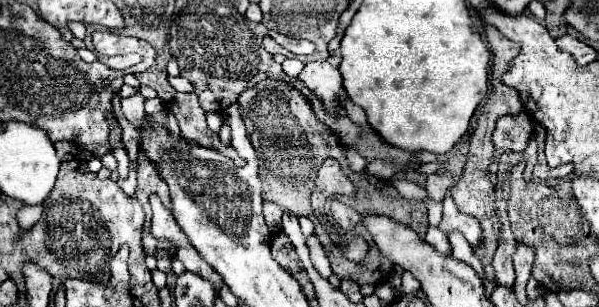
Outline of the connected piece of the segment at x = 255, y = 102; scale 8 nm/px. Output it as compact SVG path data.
M261 81L239 95L239 109L249 141L259 159L263 201L277 203L281 211L293 213L297 217L307 215L305 207L309 207L319 165L327 157L337 159L343 165L343 171L351 171L337 137L315 119L311 105L295 87L283 81Z

